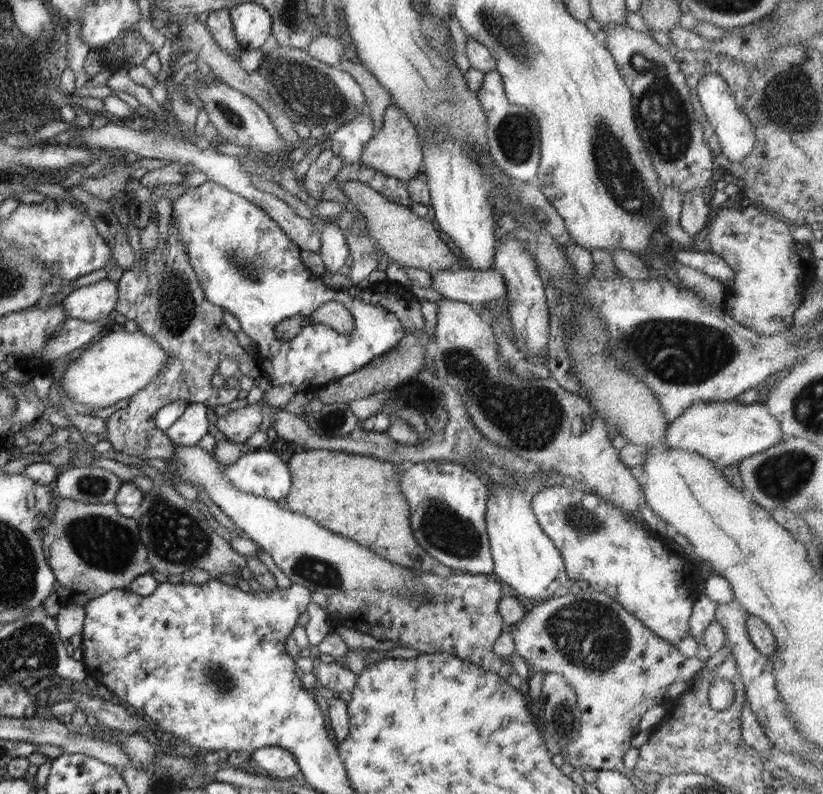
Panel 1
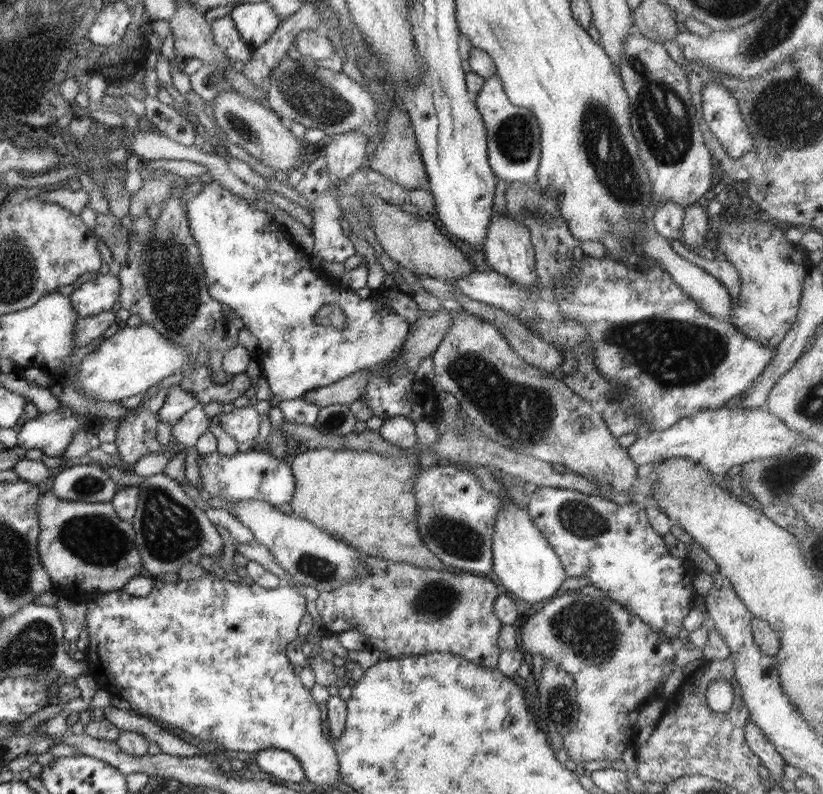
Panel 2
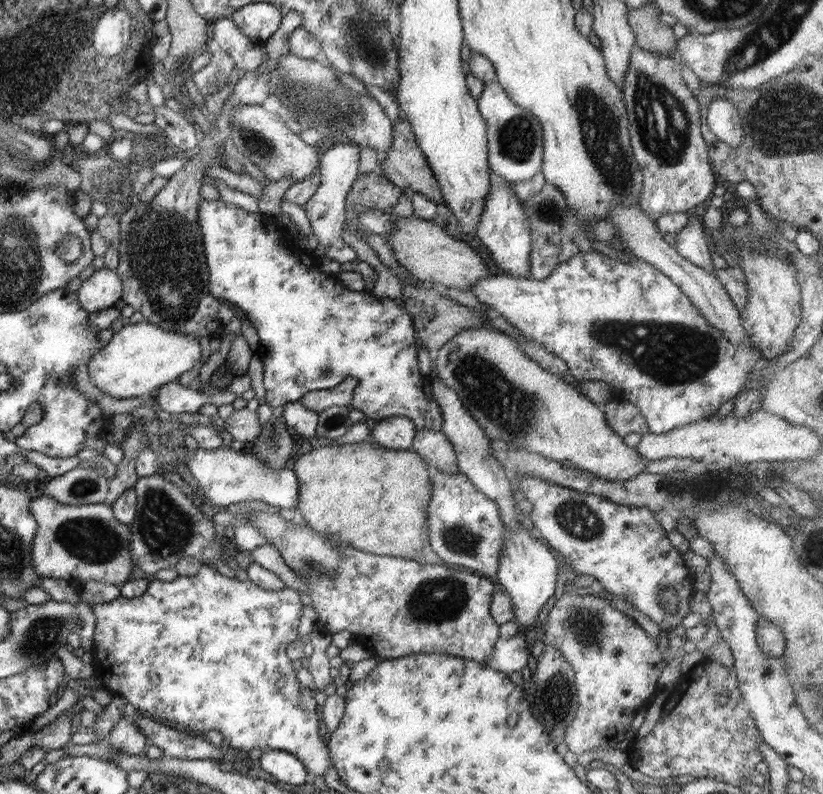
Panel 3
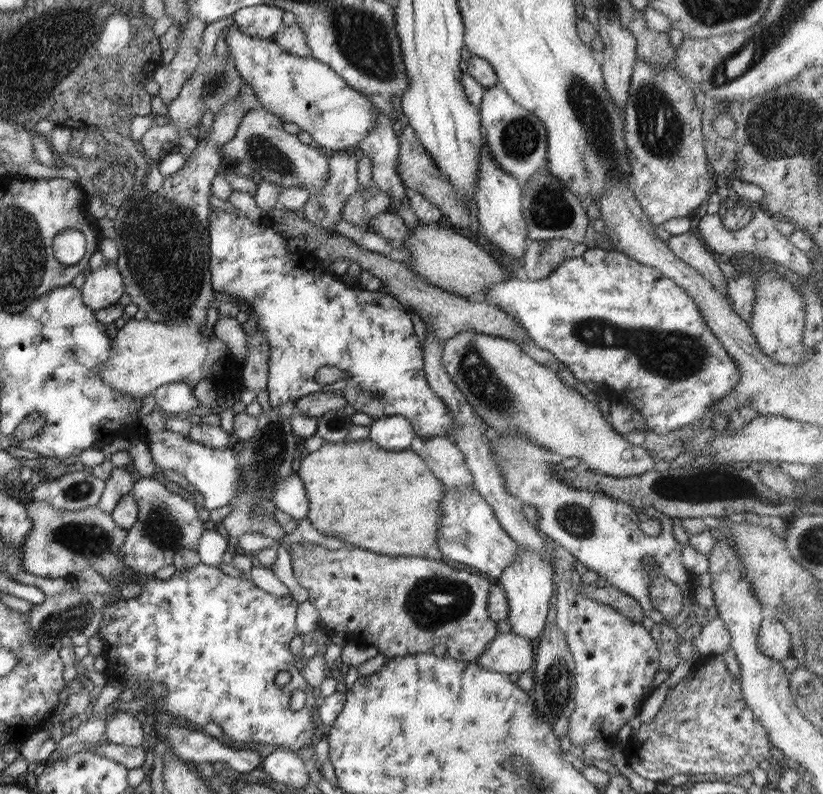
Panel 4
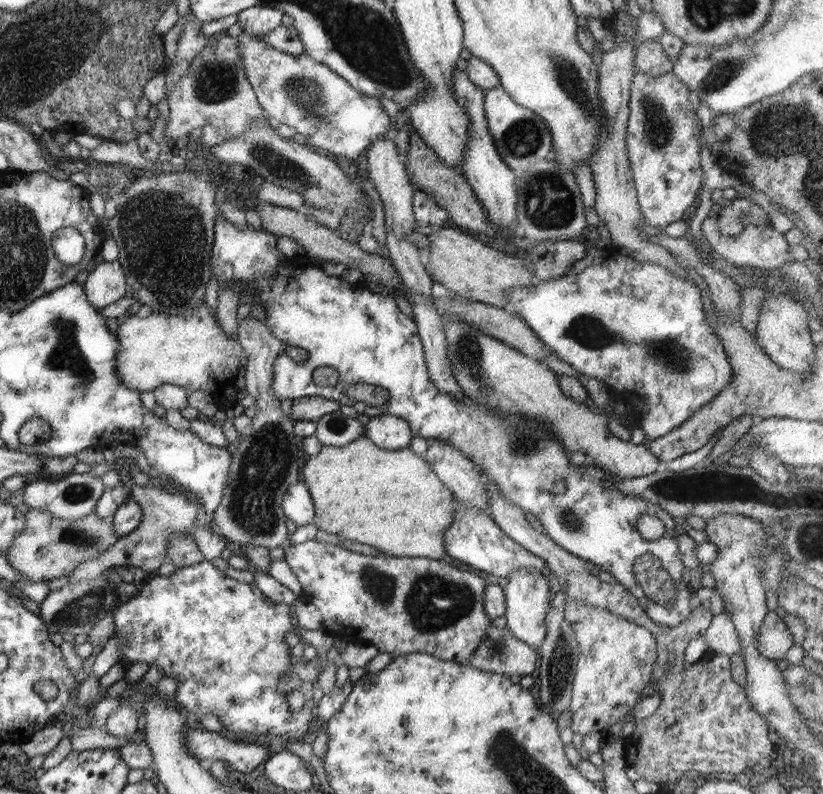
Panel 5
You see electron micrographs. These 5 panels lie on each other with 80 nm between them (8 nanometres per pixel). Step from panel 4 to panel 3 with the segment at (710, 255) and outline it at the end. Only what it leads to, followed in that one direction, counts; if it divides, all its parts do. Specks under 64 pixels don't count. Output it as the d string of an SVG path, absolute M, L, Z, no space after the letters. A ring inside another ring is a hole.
M696 214L689 216L686 226L677 234L675 249L690 262L713 274L710 246L704 232L704 223Z

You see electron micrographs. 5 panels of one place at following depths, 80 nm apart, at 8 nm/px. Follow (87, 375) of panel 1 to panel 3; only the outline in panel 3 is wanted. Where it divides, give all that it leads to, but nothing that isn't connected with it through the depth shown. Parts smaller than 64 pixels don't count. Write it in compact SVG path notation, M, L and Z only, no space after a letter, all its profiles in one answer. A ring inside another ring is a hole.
M142 321L124 325L119 332L112 336L112 340L98 350L88 361L88 374L91 382L100 392L114 396L114 398L136 398L146 395L166 383L178 380L183 372L188 372L200 361L201 350L199 341L188 334L164 331L155 324Z

